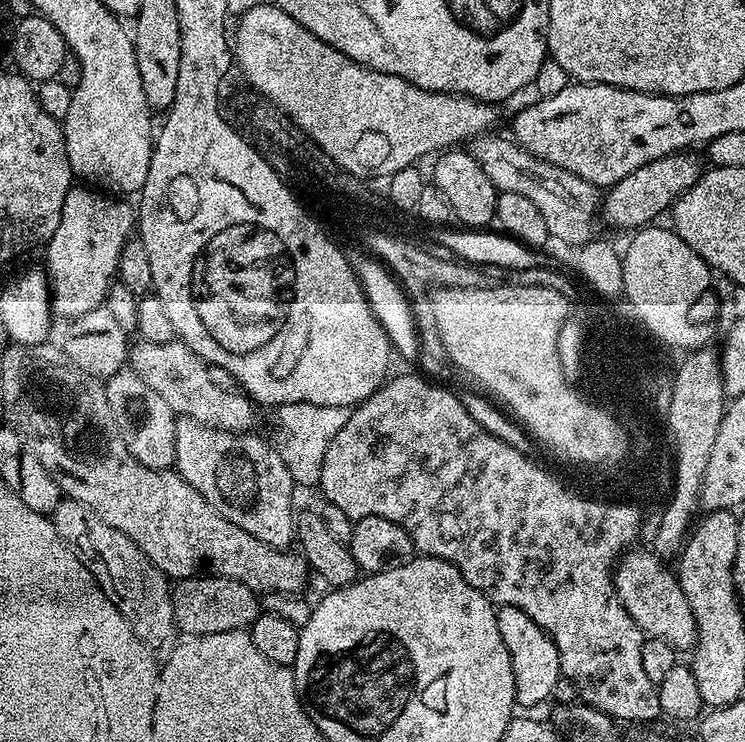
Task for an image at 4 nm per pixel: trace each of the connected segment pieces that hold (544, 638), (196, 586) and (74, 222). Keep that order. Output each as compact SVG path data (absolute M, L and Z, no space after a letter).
M512 604L496 608L496 621L498 622L498 634L502 634L502 642L506 642L506 650L510 654L517 705L521 709L532 710L528 708L542 703L543 700L551 701L554 682L558 682L562 674L558 650L554 642L547 632L540 629L538 622L531 620L525 612L518 610Z
M191 576L189 580L179 581L171 589L171 594L172 620L186 635L239 632L253 624L262 611L257 593L252 592L250 586L225 576Z
M73 186L66 194L58 230L54 230L46 245L46 271L52 290L52 310L57 317L85 316L105 303L117 279L122 246L134 232L133 205L131 208L120 200L123 199L88 186Z

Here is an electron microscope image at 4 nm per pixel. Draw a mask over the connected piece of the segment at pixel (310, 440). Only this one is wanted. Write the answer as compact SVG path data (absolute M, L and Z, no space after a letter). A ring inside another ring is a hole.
M290 403L277 407L278 426L280 428L280 444L278 451L293 483L297 486L317 487L321 480L322 461L330 442L334 440L342 427L350 422L353 407L346 406L318 406L314 403Z

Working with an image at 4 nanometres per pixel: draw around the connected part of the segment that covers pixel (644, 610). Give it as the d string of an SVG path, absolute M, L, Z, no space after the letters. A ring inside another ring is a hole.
M640 546L633 547L620 557L614 569L616 597L645 637L662 638L662 642L670 642L672 648L688 650L696 642L696 619L677 573L667 566L652 550L643 552Z

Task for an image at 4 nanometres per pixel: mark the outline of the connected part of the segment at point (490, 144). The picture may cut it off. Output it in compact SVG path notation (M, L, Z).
M481 134L479 136L473 136L470 140L470 151L474 162L478 162L478 166L482 166L482 170L486 173L486 178L490 178L492 185L496 187L497 193L509 192L510 194L523 194L525 198L530 198L530 202L534 202L534 206L538 206L539 212L542 213L542 218L546 222L546 230L548 231L549 237L553 241L561 240L564 244L576 244L575 246L583 246L593 239L594 233L592 231L596 228L596 220L598 224L598 217L602 212L602 192L601 189L597 188L596 185L586 182L586 178L578 178L578 174L570 174L570 170L562 170L560 166L554 166L550 162L546 162L542 158L538 158L534 154L530 154L521 144L517 144L515 140L509 138L507 135L504 136L492 136L493 134Z

